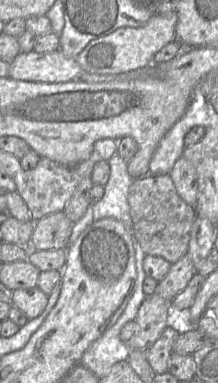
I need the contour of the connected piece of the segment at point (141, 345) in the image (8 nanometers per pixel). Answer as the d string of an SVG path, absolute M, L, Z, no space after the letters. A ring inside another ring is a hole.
M153 293L142 302L135 322L138 324L137 333L127 342L133 350L144 350L151 346L167 327L167 314L171 302Z

